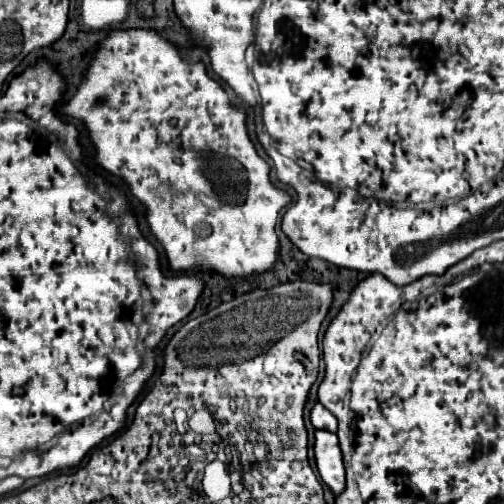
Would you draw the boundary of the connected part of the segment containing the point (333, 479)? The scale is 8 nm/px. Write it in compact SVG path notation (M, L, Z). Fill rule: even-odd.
M315 430L315 462L321 480L333 490L333 494L343 492L345 488L345 468L341 460L341 450L337 442L337 434Z

